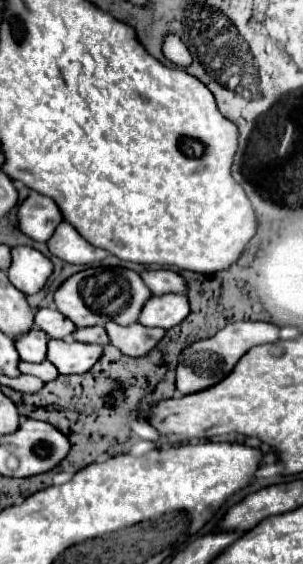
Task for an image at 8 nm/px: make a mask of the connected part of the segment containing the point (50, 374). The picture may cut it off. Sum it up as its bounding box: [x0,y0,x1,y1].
[20,361,60,381]

